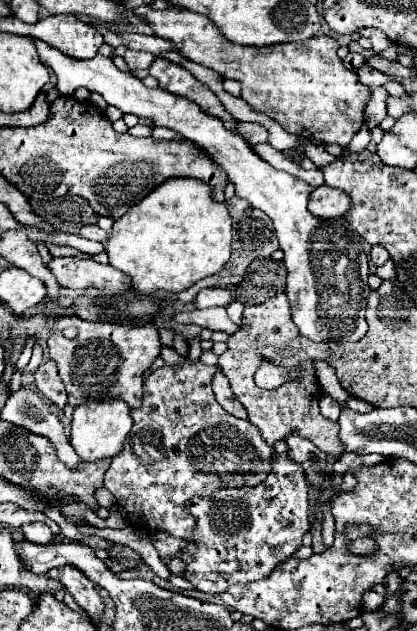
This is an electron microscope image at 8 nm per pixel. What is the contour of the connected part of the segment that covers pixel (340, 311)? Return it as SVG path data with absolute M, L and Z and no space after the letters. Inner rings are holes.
M33 40L39 60L49 66L57 76L57 88L63 96L71 96L75 88L83 86L89 92L97 92L109 106L119 108L123 114L135 114L149 120L153 126L167 126L177 134L193 140L211 152L211 156L223 164L229 180L235 184L235 196L245 198L253 208L263 210L275 226L275 234L281 250L285 252L287 268L287 296L291 304L293 322L299 334L313 342L351 340L357 342L367 334L365 306L369 276L369 258L363 248L363 240L355 230L341 230L341 222L323 220L313 216L307 208L311 186L291 176L289 172L273 168L261 156L255 154L251 144L235 130L225 128L223 120L203 112L193 100L175 96L163 88L147 88L133 72L119 70L111 58L97 54L91 60L75 60L67 54L51 48L41 40Z

